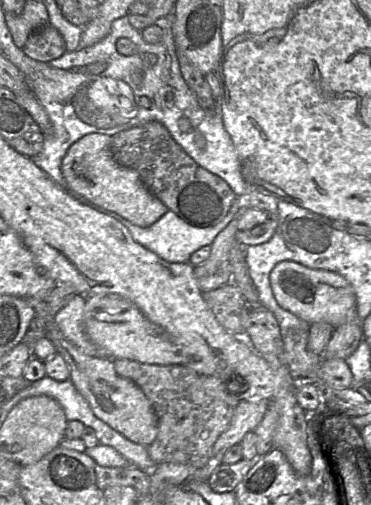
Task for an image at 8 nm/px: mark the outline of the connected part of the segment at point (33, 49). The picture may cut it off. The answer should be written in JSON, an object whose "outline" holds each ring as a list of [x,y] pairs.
{"outline":[[[48,24],[33,32],[21,50],[27,57],[48,64],[64,55],[66,46],[59,31]]]}

